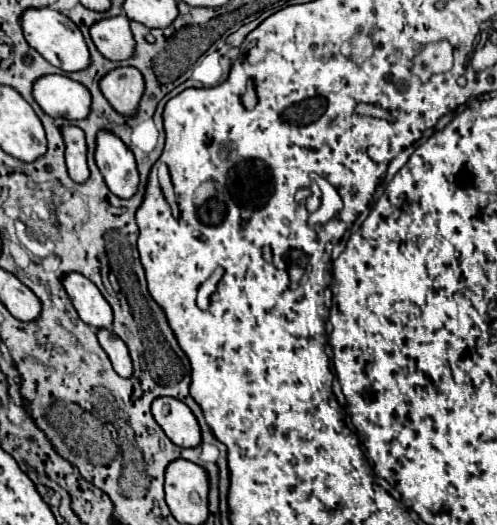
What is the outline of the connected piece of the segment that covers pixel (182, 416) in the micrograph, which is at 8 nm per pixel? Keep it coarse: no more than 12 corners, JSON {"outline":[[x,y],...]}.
{"outline":[[154,398],[150,410],[176,446],[200,444],[198,422],[184,402]]}

